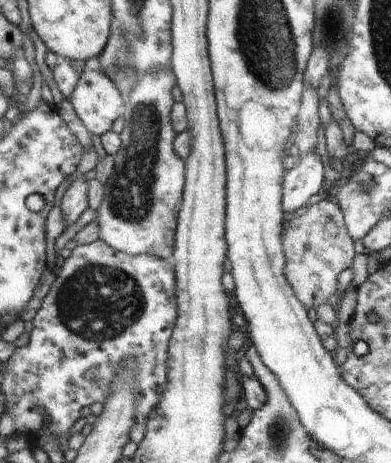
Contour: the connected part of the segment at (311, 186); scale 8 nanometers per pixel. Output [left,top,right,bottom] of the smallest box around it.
[283,155,323,214]

